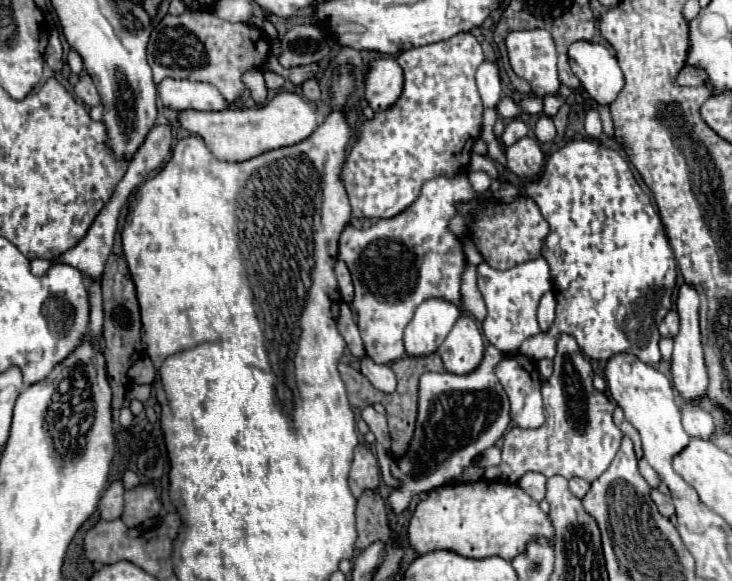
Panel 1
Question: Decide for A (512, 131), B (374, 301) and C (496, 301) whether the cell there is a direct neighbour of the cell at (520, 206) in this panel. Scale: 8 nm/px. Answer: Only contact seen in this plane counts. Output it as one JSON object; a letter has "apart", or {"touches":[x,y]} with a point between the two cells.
{"A":"apart","B":{"touches":[463,200]},"C":{"touches":[509,267]}}

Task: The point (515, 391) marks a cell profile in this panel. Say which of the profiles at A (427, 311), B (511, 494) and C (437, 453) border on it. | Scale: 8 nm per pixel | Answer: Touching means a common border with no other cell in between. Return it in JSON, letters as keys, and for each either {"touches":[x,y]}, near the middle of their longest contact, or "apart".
{"A":"apart","B":"apart","C":{"touches":[504,389]}}

